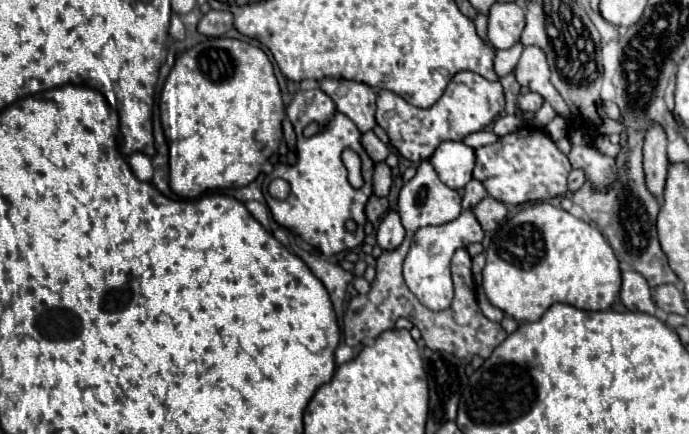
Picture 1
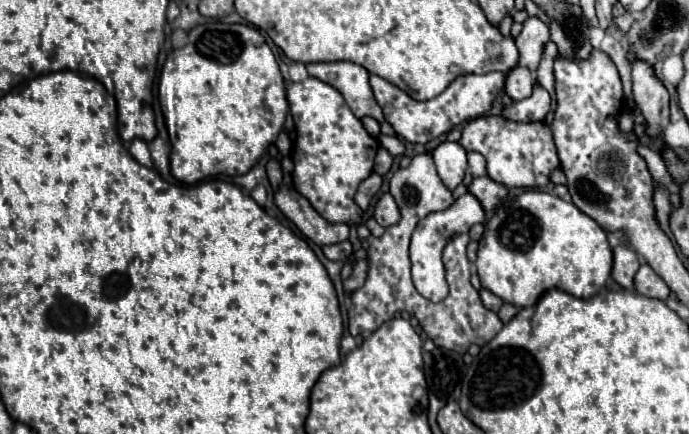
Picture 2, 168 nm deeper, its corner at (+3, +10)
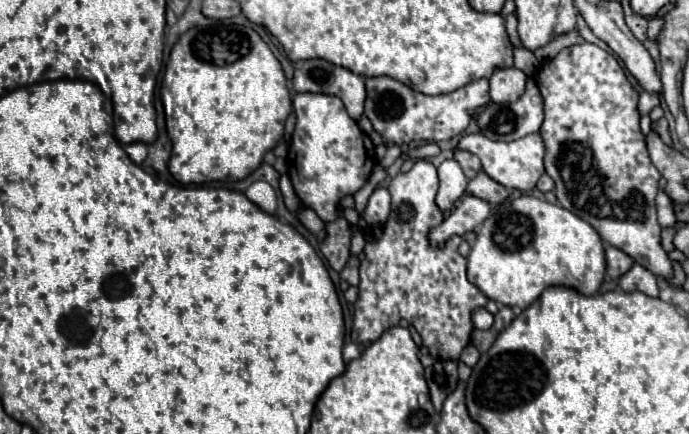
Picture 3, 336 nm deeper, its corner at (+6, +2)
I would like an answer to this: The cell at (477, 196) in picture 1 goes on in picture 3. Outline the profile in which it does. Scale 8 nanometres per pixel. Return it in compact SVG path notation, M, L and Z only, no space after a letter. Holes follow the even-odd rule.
M456 150L456 152L454 152L454 160L462 166L462 170L464 170L464 174L466 174L468 178L474 178L474 174L478 174L478 170L482 170L480 158L474 156L472 152Z

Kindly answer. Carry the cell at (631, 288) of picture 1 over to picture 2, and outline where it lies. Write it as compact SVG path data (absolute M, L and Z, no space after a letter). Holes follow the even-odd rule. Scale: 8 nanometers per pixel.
M627 246L613 248L613 278L619 286L623 286L625 290L635 290L633 278L637 270L639 270L639 262L631 248Z

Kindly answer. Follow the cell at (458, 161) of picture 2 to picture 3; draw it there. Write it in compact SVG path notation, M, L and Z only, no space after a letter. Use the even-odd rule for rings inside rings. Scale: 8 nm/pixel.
M444 160L438 168L438 176L440 176L440 190L436 194L436 204L442 212L446 212L454 208L460 196L464 196L468 178L464 176L456 160Z

